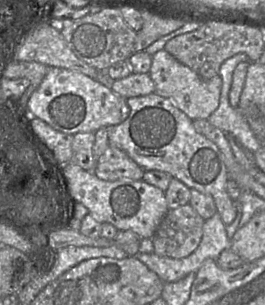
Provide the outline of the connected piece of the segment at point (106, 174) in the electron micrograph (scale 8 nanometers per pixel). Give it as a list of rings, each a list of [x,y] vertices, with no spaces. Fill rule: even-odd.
[[[109,146],[97,160],[93,172],[98,178],[105,181],[119,179],[142,180],[145,170],[123,150]]]

